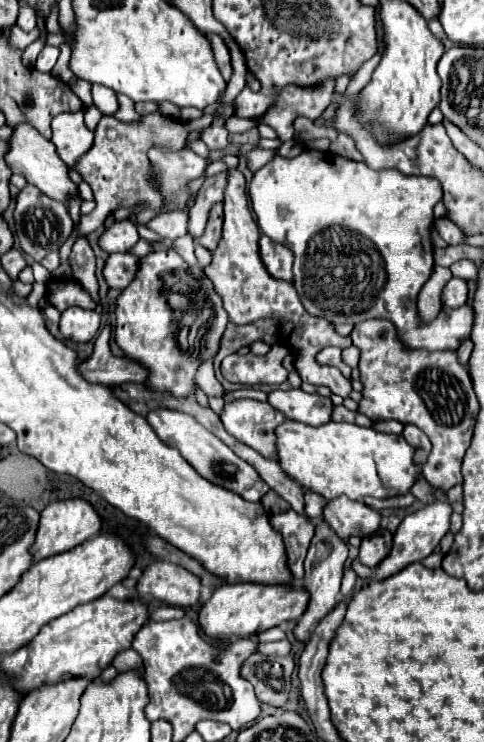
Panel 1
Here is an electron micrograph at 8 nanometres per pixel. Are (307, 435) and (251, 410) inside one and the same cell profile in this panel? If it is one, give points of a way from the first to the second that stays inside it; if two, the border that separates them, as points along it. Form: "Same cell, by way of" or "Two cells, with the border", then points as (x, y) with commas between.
Two cells, with the border (276, 460), (274, 430), (280, 424), (282, 424), (283, 421), (286, 421), (287, 419)

